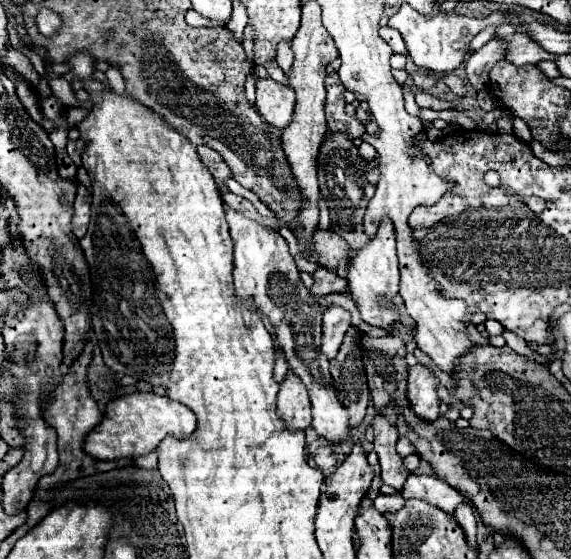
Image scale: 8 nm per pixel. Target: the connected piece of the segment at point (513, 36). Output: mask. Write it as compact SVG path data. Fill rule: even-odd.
M499 25L495 31L497 39L503 39L507 43L507 53L505 59L513 65L527 65L527 63L539 63L545 59L551 59L555 55L547 53L545 49L541 49L537 43L529 41L529 35L525 33L525 29L513 29L509 25Z

